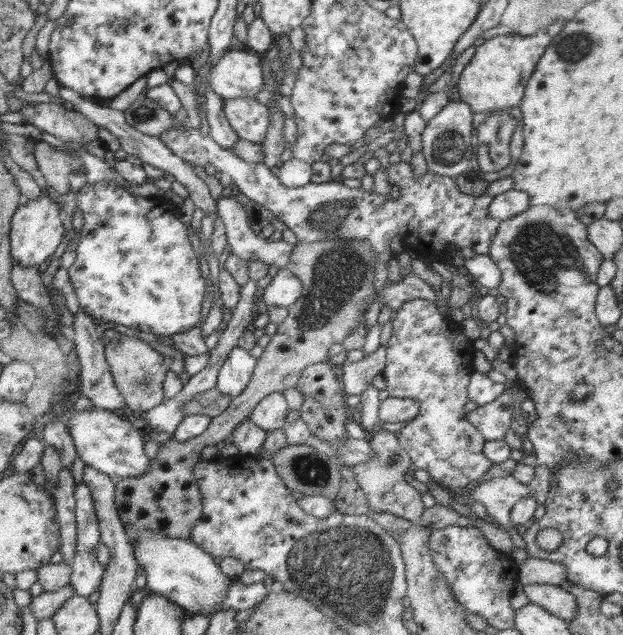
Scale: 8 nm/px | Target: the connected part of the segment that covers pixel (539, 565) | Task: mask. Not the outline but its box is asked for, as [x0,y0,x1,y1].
[518,556,568,586]

